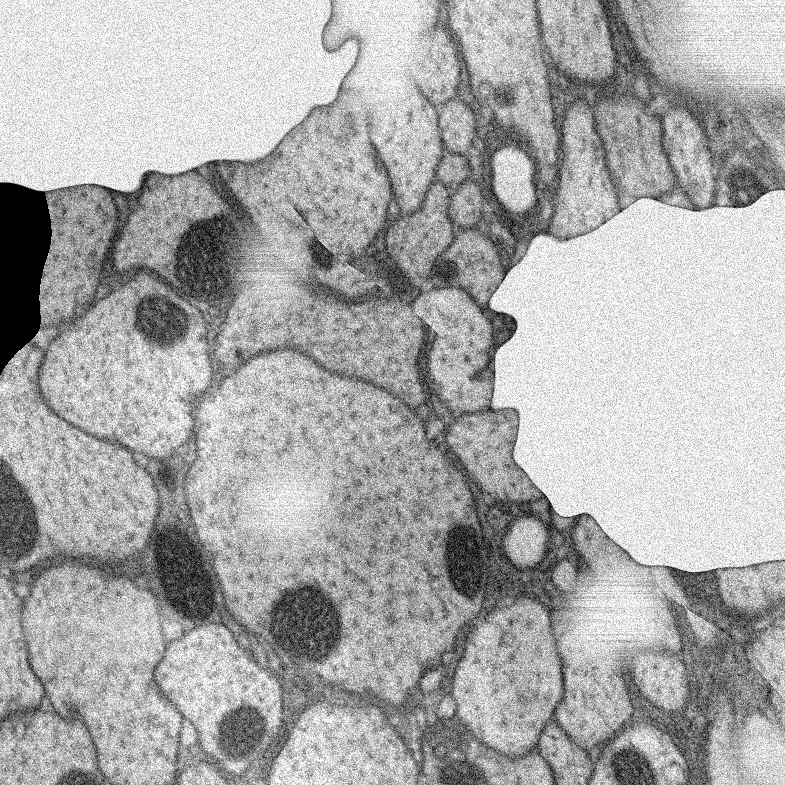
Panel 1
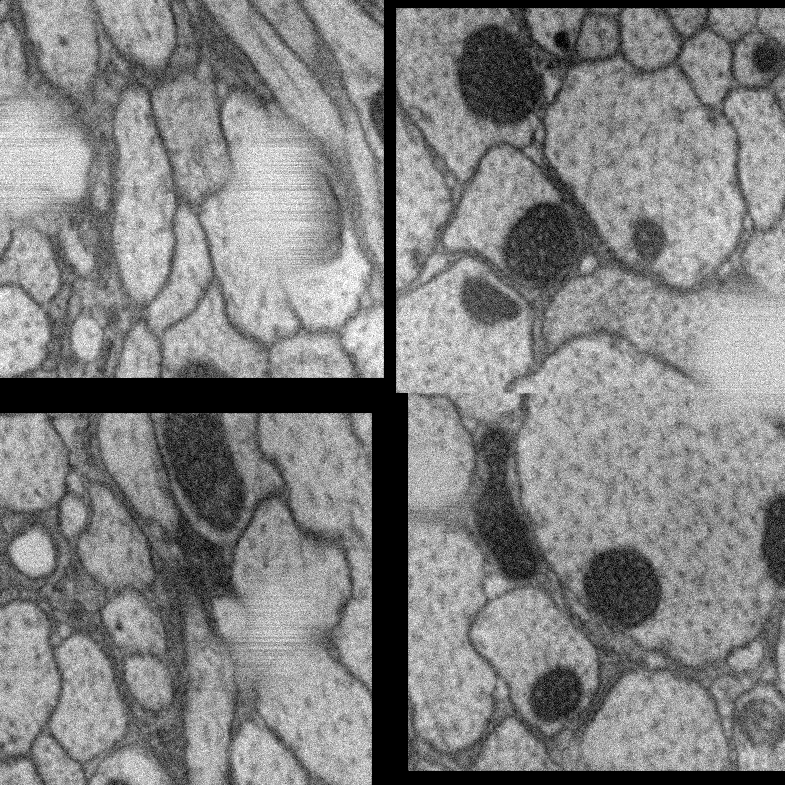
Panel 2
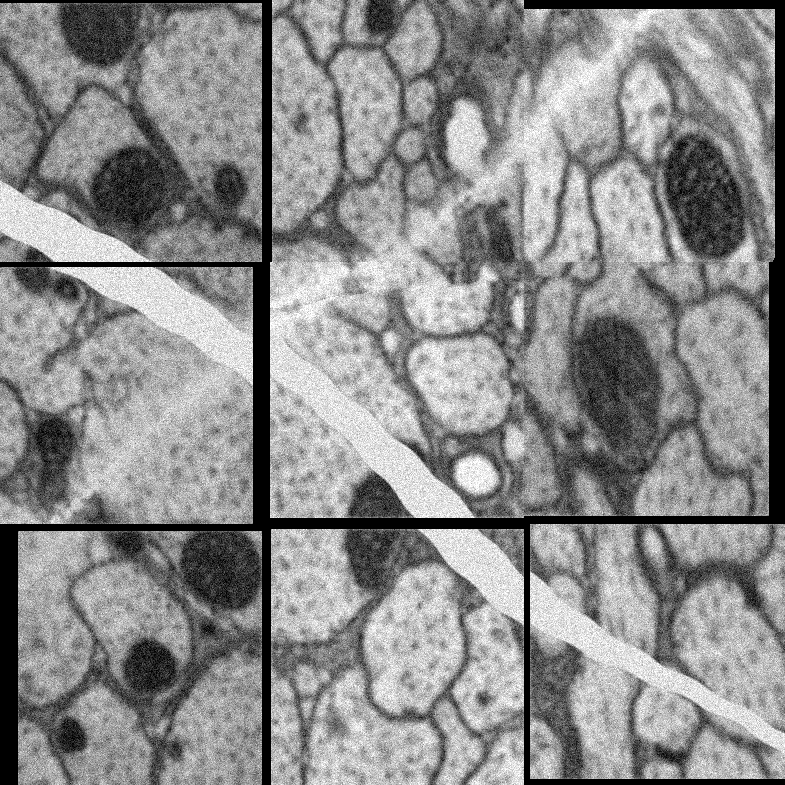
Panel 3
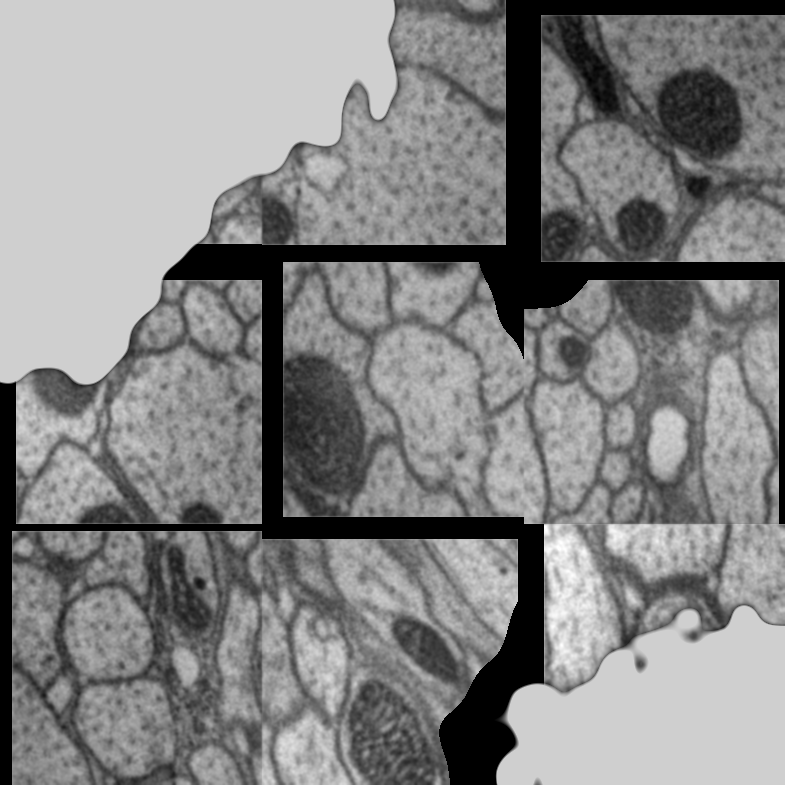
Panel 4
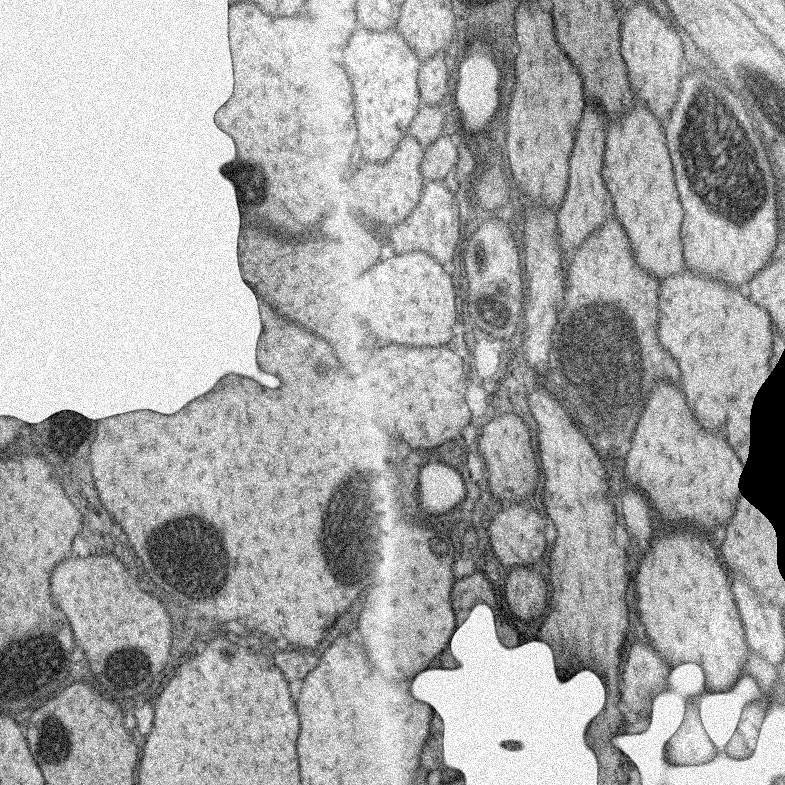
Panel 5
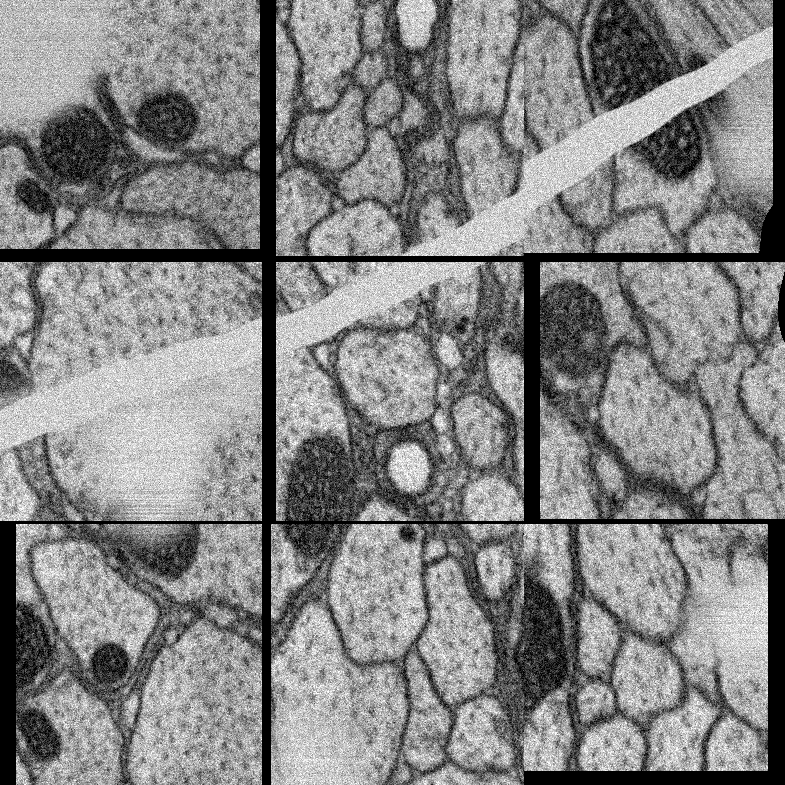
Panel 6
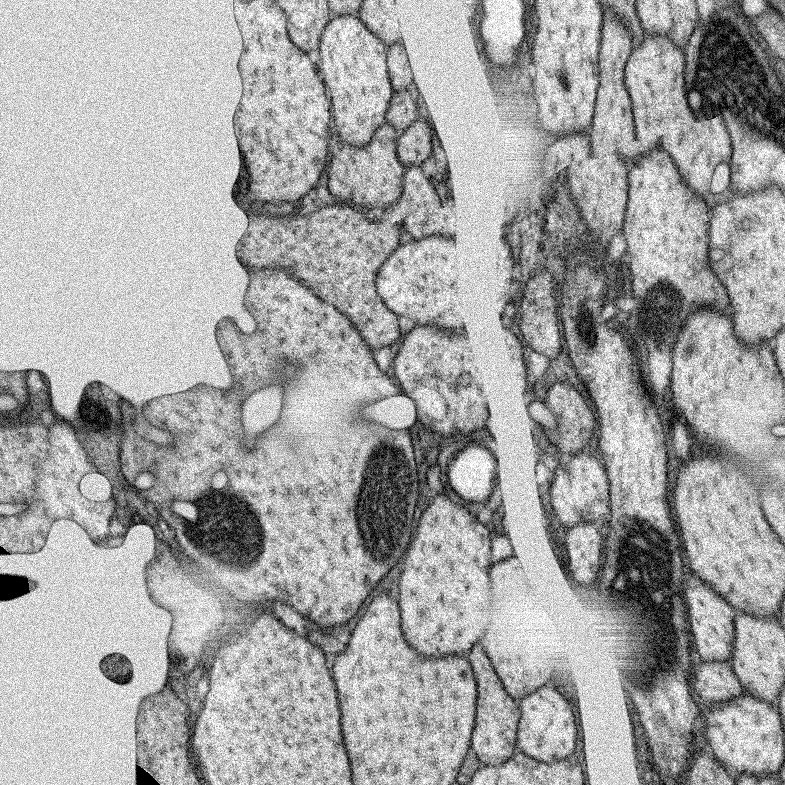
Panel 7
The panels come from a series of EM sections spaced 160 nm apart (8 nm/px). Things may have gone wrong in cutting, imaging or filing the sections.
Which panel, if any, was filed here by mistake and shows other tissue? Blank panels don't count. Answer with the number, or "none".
none

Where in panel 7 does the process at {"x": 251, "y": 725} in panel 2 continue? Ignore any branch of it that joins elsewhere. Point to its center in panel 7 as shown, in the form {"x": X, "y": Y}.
{"x": 712, "y": 618}

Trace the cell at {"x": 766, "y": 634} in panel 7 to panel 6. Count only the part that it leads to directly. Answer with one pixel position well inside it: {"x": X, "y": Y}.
{"x": 647, "y": 680}

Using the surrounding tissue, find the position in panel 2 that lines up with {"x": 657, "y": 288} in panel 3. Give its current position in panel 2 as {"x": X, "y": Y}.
{"x": 244, "y": 304}

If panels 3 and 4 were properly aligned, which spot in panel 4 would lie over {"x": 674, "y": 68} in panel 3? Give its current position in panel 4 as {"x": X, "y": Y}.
{"x": 341, "y": 647}

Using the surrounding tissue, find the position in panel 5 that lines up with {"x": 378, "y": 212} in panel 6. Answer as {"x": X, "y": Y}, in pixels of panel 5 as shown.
{"x": 436, "y": 250}

